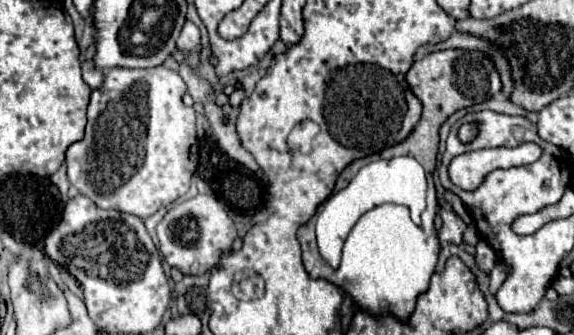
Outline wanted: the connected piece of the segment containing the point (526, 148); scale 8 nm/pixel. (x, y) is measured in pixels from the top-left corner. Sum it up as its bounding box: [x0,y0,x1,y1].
[448,143,541,189]

